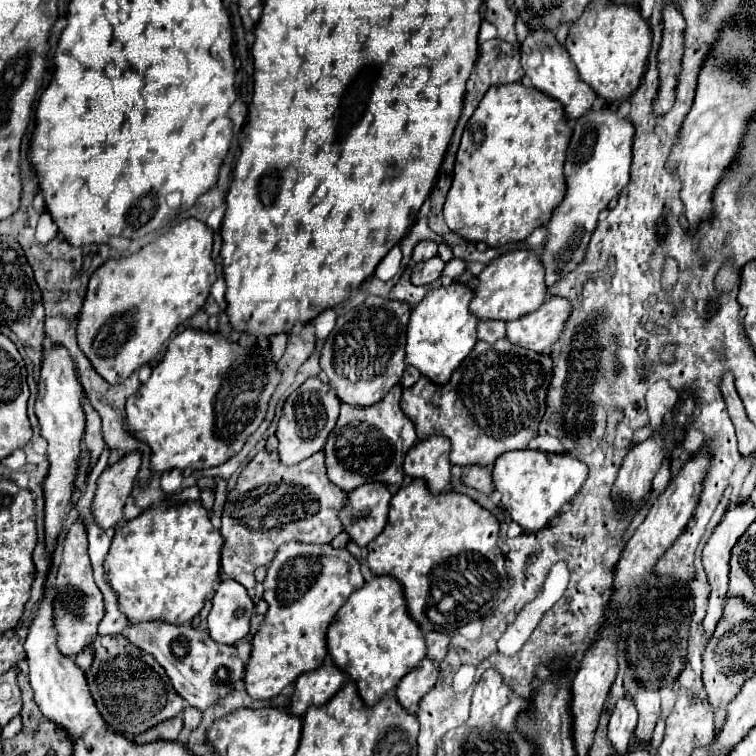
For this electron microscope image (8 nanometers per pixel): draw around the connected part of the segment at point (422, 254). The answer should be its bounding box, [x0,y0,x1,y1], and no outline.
[413,240,437,262]

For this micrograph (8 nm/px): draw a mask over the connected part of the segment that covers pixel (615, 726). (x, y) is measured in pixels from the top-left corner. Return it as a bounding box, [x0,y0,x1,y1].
[609,696,637,754]

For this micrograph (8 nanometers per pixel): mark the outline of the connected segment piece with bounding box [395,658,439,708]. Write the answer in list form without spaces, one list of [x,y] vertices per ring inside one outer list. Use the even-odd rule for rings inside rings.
[[[423,658],[397,686],[397,700],[403,708],[409,708],[417,704],[437,682],[439,678],[439,666],[433,660]]]

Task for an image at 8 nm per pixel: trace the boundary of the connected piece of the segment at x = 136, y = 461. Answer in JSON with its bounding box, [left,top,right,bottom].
[93,452,141,528]

